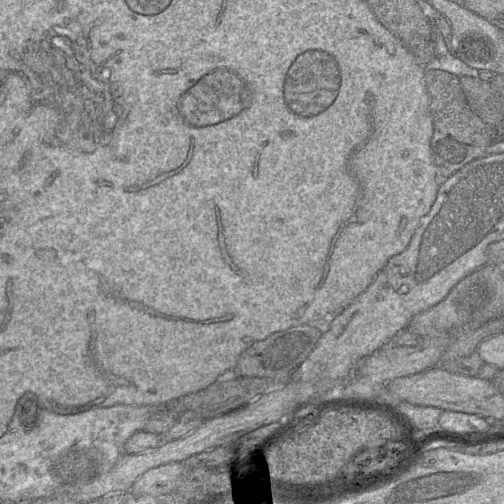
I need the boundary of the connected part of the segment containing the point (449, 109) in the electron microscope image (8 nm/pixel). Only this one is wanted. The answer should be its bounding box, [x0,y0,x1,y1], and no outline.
[424,69,494,180]

